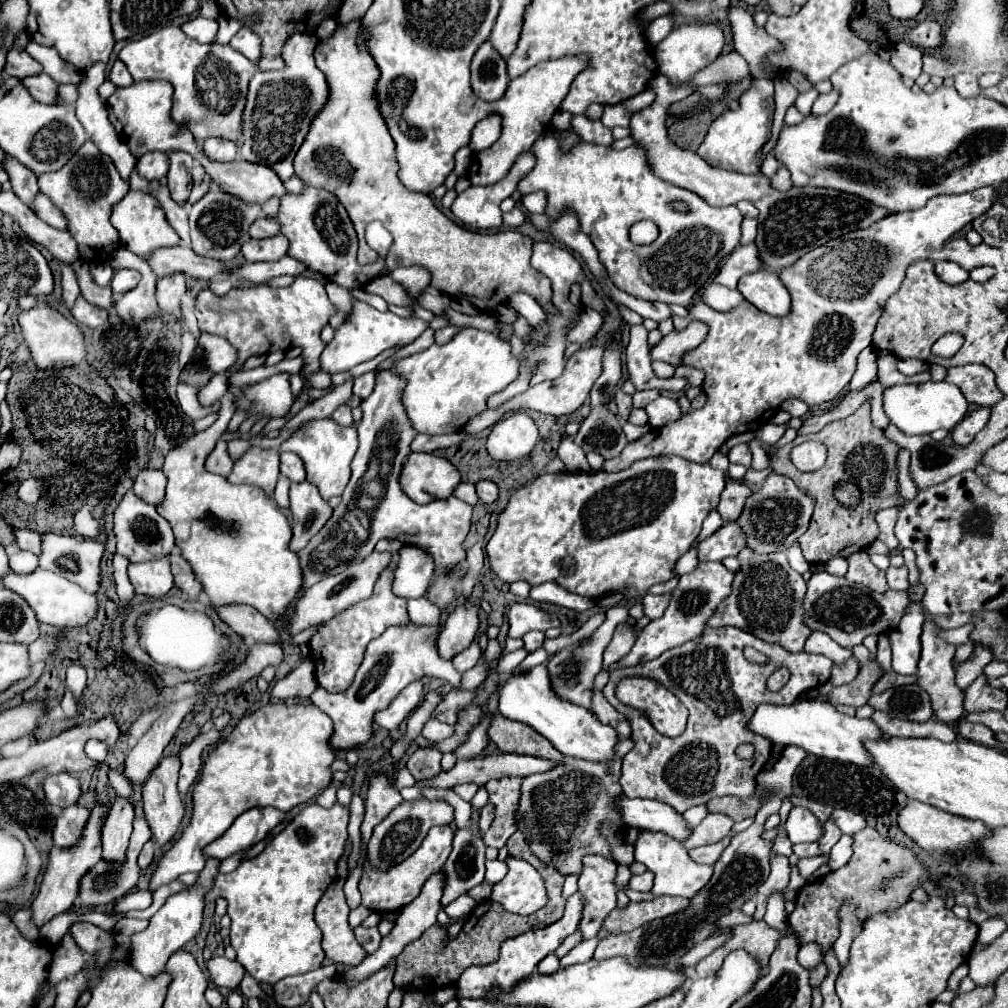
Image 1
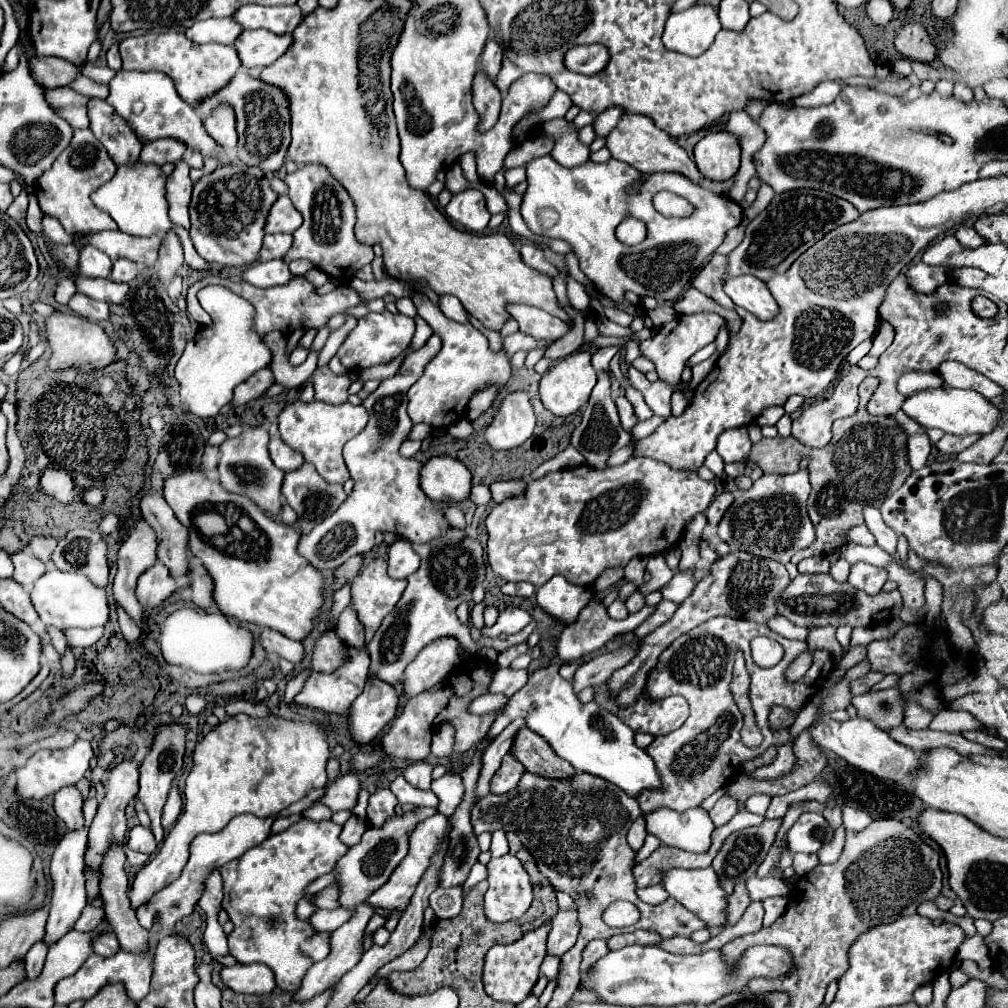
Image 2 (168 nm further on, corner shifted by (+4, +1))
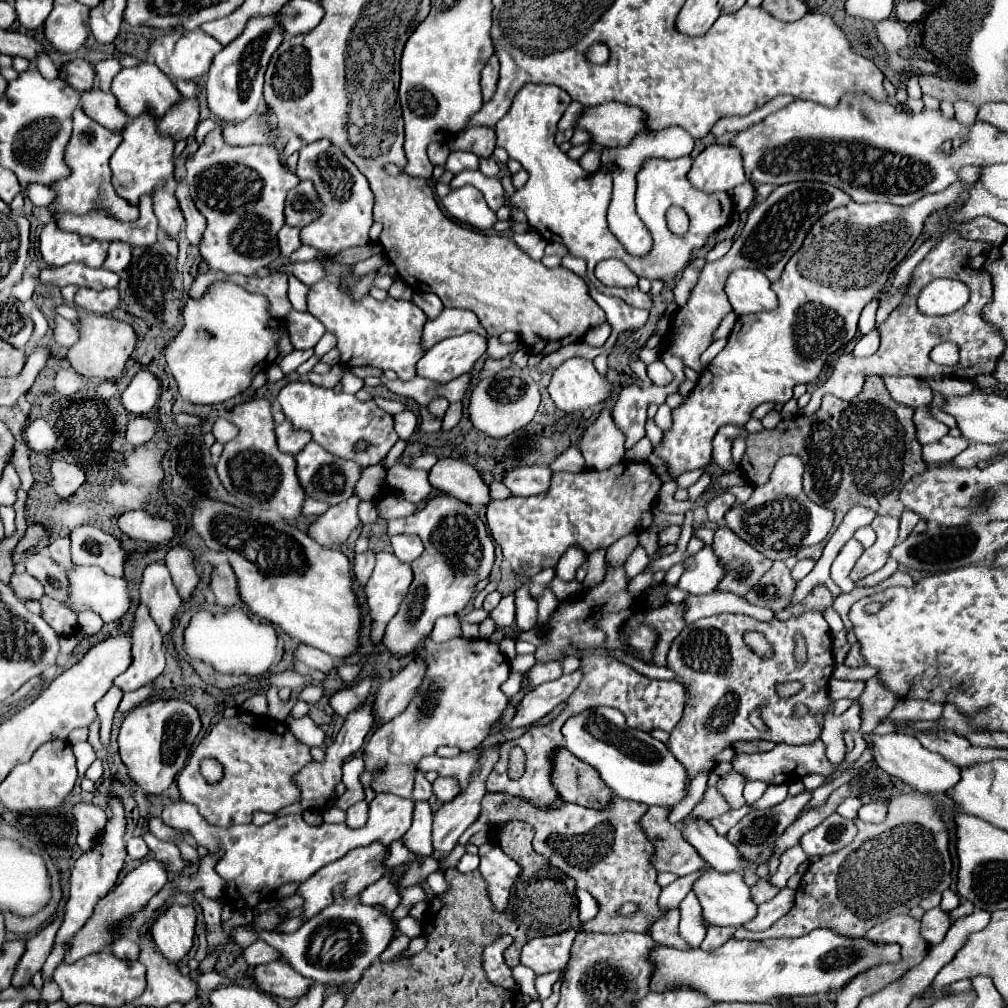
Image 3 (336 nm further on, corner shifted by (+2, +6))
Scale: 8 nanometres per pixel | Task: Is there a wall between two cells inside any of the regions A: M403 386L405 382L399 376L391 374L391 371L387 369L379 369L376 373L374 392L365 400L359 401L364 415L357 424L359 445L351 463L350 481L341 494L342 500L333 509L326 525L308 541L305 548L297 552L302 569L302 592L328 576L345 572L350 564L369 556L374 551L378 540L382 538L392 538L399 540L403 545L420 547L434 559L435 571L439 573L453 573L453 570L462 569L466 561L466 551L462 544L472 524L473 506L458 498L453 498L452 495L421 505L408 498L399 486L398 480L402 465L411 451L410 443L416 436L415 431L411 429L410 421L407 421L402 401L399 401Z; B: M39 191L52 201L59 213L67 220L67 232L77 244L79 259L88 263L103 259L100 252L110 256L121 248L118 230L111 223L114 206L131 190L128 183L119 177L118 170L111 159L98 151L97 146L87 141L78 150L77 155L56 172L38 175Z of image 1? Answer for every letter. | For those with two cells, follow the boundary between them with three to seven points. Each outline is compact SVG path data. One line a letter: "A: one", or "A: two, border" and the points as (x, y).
A: one
B: one

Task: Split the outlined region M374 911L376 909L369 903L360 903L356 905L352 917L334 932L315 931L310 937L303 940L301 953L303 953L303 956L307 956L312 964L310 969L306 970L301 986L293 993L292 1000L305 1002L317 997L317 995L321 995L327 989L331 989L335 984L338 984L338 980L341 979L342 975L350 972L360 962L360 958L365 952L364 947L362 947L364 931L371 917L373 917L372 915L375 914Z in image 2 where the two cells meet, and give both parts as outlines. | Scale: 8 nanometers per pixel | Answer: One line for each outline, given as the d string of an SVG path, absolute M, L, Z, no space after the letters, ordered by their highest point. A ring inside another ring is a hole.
M367 902L356 905L352 917L344 925L331 933L332 951L330 952L330 956L319 963L311 964L310 969L306 970L302 978L301 986L293 993L292 1000L295 1002L305 1002L317 997L317 995L321 995L327 989L331 989L335 984L338 984L338 980L341 979L342 975L350 972L360 962L360 958L365 952L364 947L362 947L364 931L371 917L373 917L372 915L375 914L374 911L376 909Z
M315 931L302 942L301 953L307 956L312 963L319 963L327 959L332 951L331 933Z

